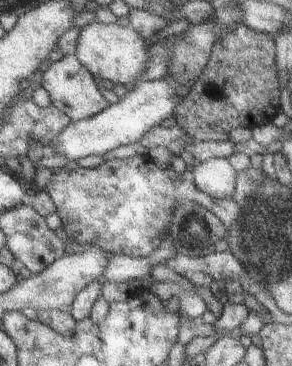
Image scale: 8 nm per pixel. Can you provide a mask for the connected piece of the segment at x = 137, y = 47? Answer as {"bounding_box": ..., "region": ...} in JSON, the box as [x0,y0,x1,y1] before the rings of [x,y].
{"bounding_box":[75,20,151,86],"region":[[[93,20],[80,28],[75,55],[96,78],[125,86],[128,82],[135,82],[147,70],[148,62],[151,62],[150,47],[144,41],[144,36],[136,34],[136,30],[130,25],[103,24]]]}

